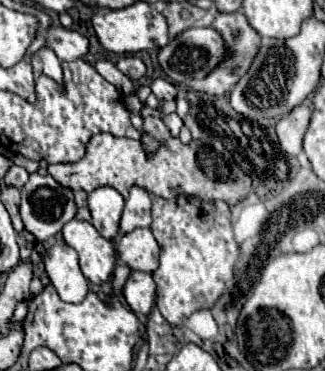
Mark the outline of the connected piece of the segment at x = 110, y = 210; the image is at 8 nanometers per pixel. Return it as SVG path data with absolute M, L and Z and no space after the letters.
M98 187L88 195L88 209L92 213L92 225L106 239L118 237L118 223L124 209L122 195L112 187Z

